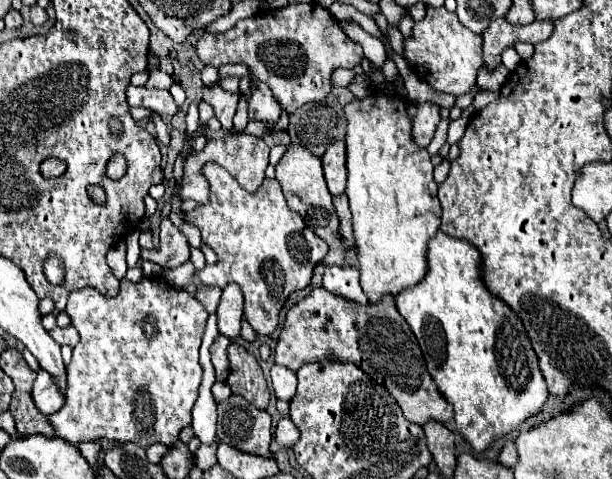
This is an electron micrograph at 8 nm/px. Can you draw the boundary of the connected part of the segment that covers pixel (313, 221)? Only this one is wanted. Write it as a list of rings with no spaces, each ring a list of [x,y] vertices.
[[[290,145],[286,155],[282,157],[282,161],[276,165],[276,179],[282,185],[282,193],[290,205],[290,209],[298,211],[302,215],[302,219],[306,221],[306,225],[328,245],[328,255],[324,257],[322,265],[350,265],[350,267],[358,267],[358,253],[356,253],[356,245],[348,247],[342,237],[340,237],[340,219],[334,211],[332,205],[332,195],[326,189],[326,181],[324,181],[324,171],[322,171],[322,163],[318,157],[314,157],[306,147],[302,145]]]

